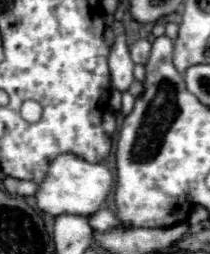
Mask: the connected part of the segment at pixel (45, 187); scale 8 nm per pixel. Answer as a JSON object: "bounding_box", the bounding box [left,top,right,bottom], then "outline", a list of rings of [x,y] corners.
{"bounding_box":[34,154,112,216],"outline":[[[60,154],[50,162],[48,172],[44,180],[38,184],[34,198],[36,206],[50,216],[60,216],[64,212],[86,216],[94,214],[104,206],[110,188],[112,188],[112,174],[104,164],[92,164],[76,154]]]}

